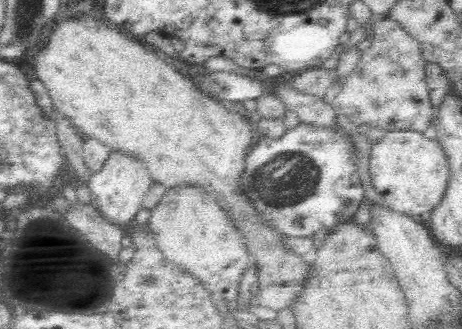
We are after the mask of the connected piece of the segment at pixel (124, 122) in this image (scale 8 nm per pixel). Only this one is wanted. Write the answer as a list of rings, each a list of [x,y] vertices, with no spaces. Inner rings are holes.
[[[92,17],[60,21],[49,36],[49,44],[36,53],[33,65],[37,79],[43,81],[50,91],[53,110],[69,117],[84,139],[96,140],[111,152],[140,160],[154,184],[162,185],[165,191],[188,186],[212,195],[212,199],[216,199],[216,204],[228,215],[230,223],[242,233],[244,247],[252,257],[252,266],[256,267],[254,276],[255,283],[258,283],[259,305],[275,312],[294,307],[296,297],[304,291],[306,281],[314,275],[314,267],[304,261],[302,255],[286,247],[288,237],[280,233],[275,223],[267,221],[242,187],[247,157],[254,147],[252,141],[257,133],[255,124],[246,116],[231,111],[227,104],[203,95],[190,79],[169,67],[154,48],[144,42],[139,43],[104,18],[102,21],[104,23]]]

